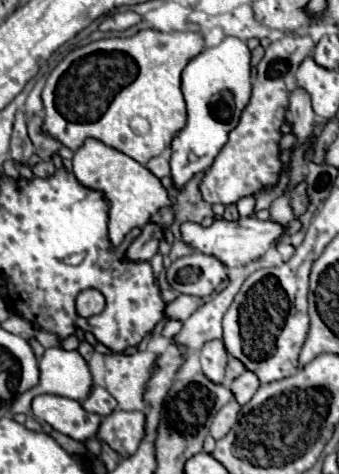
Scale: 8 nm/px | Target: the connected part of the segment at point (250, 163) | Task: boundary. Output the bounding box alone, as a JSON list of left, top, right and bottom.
[200,34,314,204]

